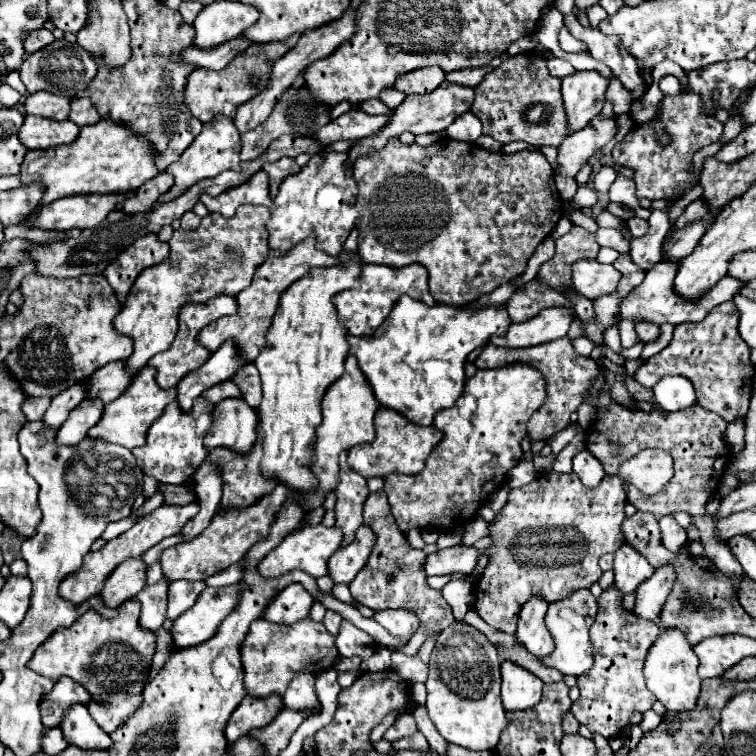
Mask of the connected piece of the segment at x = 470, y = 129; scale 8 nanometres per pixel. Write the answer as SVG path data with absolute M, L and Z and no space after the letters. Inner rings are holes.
M464 112L452 122L452 126L448 126L446 136L460 142L476 142L482 136L480 120L472 112Z

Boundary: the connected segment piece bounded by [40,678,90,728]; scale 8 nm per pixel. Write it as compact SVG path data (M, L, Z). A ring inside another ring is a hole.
M58 678L52 686L52 690L44 696L44 700L40 700L40 712L42 714L42 722L48 728L54 728L60 724L62 712L68 710L72 704L88 704L90 694L74 680L70 678ZM50 712L52 714L46 714Z

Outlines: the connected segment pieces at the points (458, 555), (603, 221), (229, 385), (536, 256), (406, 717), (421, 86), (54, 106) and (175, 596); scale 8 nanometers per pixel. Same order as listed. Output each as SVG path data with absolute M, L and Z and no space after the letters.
M456 544L452 548L434 552L426 558L424 570L428 576L434 574L454 574L454 572L462 572L462 574L470 574L474 572L476 564L478 564L480 552L474 546L464 546L464 544Z
M604 210L602 214L598 214L598 216L596 216L596 224L598 224L598 226L606 226L606 228L620 228L622 224L626 226L626 222L624 222L622 218L618 218L618 216L610 214L608 210Z
M228 380L228 382L220 382L220 384L212 386L210 390L206 390L202 394L202 398L208 398L208 402L216 404L224 398L240 398L240 390L238 390L238 386L234 386L234 382Z
M551 236L545 238L536 248L527 264L527 269L521 275L510 280L517 288L535 278L540 265L553 258L555 254L555 242Z
M408 712L408 714L402 714L384 734L384 738L388 742L396 742L400 738L408 738L416 732L416 722L414 722L414 716Z
M428 66L420 70L412 70L412 74L400 74L396 80L396 88L404 94L426 94L432 92L446 80L446 72L438 66Z
M46 90L28 94L24 100L26 114L42 116L42 118L52 118L52 120L66 120L70 114L70 98L58 96L58 94L48 94Z
M174 580L168 584L168 620L176 620L184 610L188 610L198 594L206 588L204 582Z

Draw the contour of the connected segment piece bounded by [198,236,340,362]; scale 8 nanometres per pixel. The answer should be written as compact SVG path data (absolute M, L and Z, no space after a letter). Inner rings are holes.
M314 236L306 238L306 242L300 242L296 248L292 248L288 254L276 254L274 252L274 262L266 260L264 264L260 264L256 268L256 274L252 278L252 284L242 290L236 300L238 300L238 312L236 314L230 314L230 316L224 316L216 322L210 322L208 326L204 326L200 330L200 336L198 336L198 342L208 348L208 350L218 350L222 346L222 342L226 340L234 340L236 348L238 348L238 354L244 362L254 362L256 356L260 354L260 348L266 344L266 330L270 328L270 322L272 322L272 316L278 308L278 300L280 300L280 294L292 284L296 282L298 278L306 276L310 272L310 268L314 266L336 266L340 260L336 256L328 256L328 254L322 254L318 248L316 248L316 240Z

